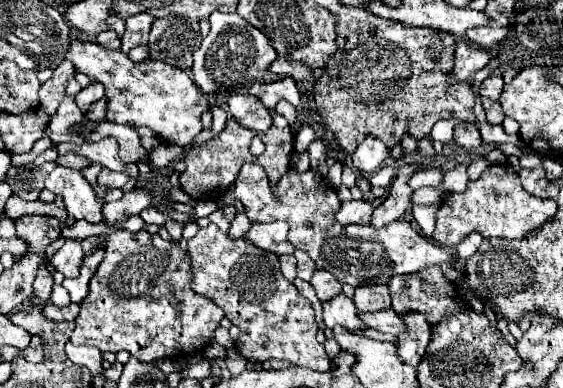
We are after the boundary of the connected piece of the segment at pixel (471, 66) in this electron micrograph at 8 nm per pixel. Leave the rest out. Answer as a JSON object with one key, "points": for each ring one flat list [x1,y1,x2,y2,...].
{"points":[[460,41,456,49,456,59,454,59,454,71,448,75,450,79,470,79,476,71,486,67,492,59,492,53,488,49,478,49,470,45,468,41]]}

